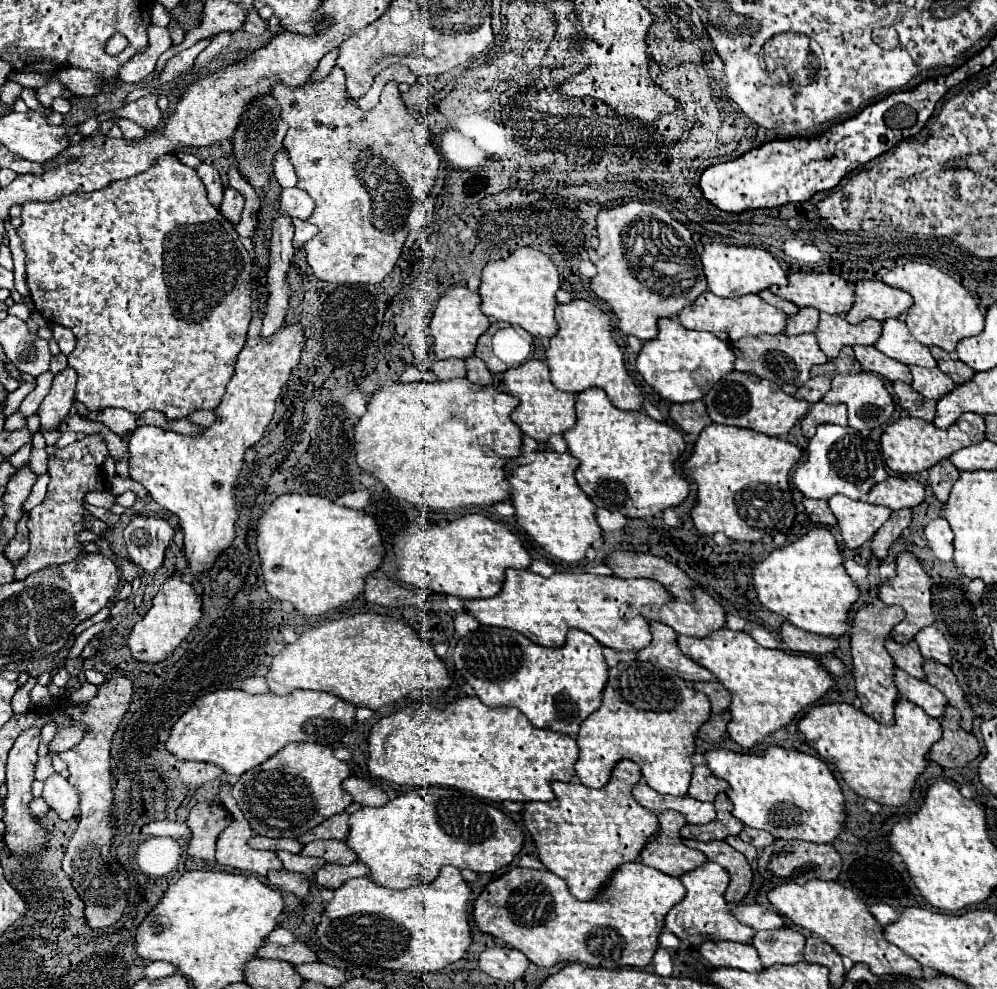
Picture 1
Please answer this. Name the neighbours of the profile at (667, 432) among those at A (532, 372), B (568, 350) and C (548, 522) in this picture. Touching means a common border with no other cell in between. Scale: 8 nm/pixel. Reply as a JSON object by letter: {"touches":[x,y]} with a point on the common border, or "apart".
{"A":{"touches":[575,416]},"B":{"touches":[609,399]},"C":{"touches":[578,482]}}

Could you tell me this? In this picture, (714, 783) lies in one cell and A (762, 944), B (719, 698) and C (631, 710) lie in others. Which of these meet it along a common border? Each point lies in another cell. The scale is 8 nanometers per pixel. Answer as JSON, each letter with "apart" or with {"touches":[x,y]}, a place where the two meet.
{"A":"apart","B":"apart","C":{"touches":[690,780]}}

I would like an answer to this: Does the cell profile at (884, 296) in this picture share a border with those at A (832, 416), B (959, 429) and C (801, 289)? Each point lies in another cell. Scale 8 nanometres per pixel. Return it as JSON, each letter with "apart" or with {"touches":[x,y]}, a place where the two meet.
{"A":"apart","B":"apart","C":{"touches":[853,301]}}

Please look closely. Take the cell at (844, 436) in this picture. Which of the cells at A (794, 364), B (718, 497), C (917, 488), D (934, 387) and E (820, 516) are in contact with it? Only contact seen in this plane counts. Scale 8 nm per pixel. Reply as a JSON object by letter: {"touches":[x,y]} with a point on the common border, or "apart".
{"A":"apart","B":{"touches":[793,472]},"C":{"touches":[874,486]},"D":"apart","E":{"touches":[817,498]}}

